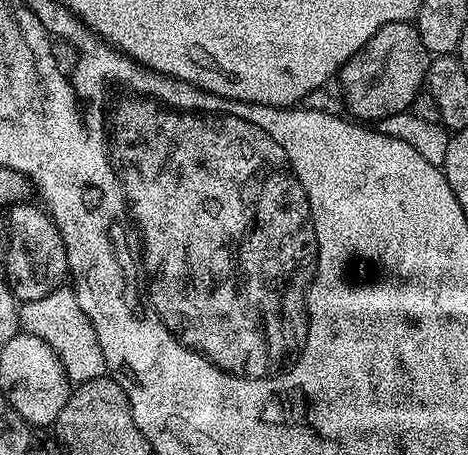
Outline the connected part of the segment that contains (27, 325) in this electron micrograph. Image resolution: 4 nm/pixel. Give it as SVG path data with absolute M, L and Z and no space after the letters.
M74 287L54 288L43 298L28 300L18 305L19 322L24 333L36 335L47 342L63 364L64 372L72 385L84 384L107 372L107 362L100 351L99 338L93 322L81 310L75 297Z

